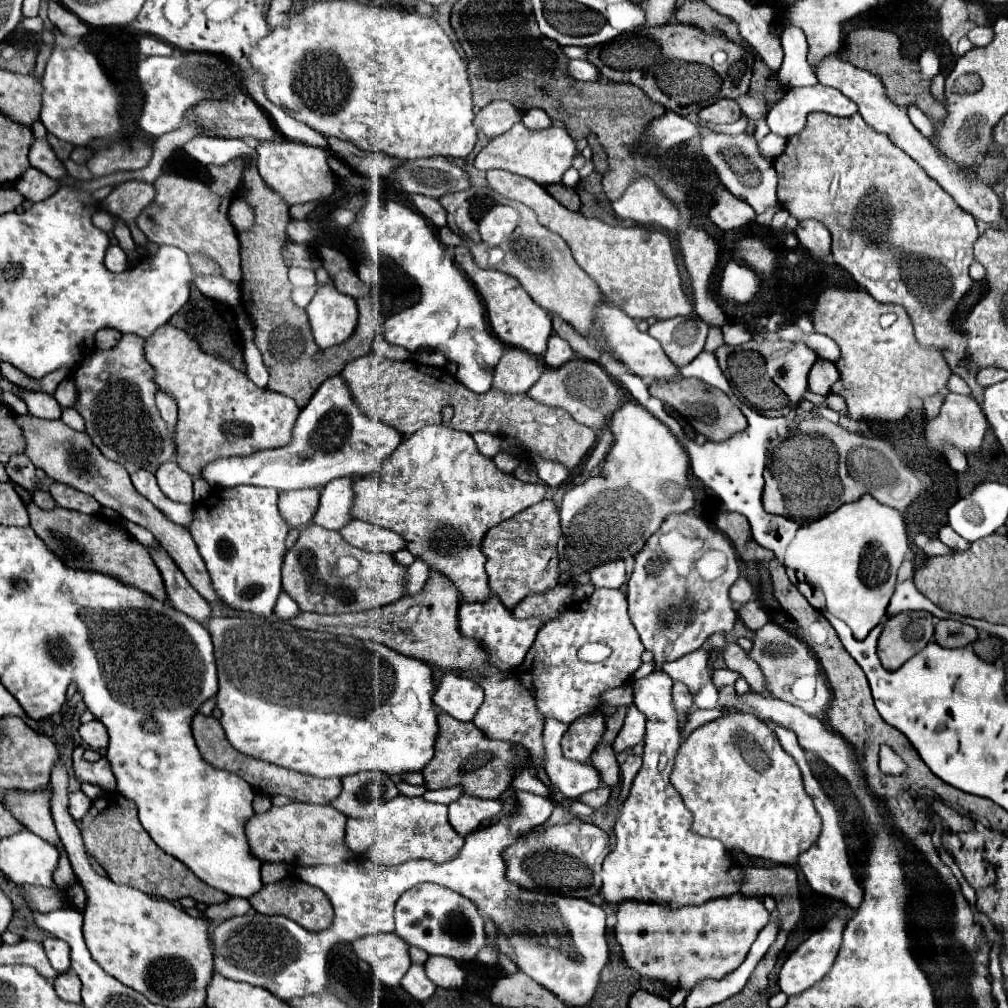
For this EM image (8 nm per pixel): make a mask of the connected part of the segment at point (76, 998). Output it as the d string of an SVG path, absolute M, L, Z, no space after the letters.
M64 972L64 974L58 974L56 980L54 980L54 990L56 994L66 1000L66 1002L74 1002L78 1004L80 1002L80 980L74 972Z

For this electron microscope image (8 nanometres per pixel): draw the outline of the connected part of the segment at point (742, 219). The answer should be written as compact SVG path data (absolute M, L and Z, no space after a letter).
M712 186L712 188L716 188L718 202L710 210L710 220L718 228L732 230L732 228L740 228L740 226L744 226L744 224L748 224L748 222L754 220L754 210L746 202L734 198L722 186Z

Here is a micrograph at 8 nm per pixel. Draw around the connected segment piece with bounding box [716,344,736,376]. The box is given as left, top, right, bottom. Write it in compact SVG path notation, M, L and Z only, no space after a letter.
M724 344L724 346L720 346L720 348L716 350L716 358L718 358L718 364L720 364L720 368L722 368L724 376L728 376L728 370L726 370L726 360L728 360L728 356L730 356L734 350L736 350L736 348L732 348L732 346L728 346L728 344Z

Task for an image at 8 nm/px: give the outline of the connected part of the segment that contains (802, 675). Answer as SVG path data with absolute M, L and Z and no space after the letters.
M768 622L762 630L756 630L756 636L752 642L754 642L754 646L748 652L748 656L756 664L760 664L766 690L774 698L786 700L816 718L824 718L832 692L830 692L826 678L822 674L822 668L820 668L816 656L810 652L810 648L802 640L788 634L774 622Z

